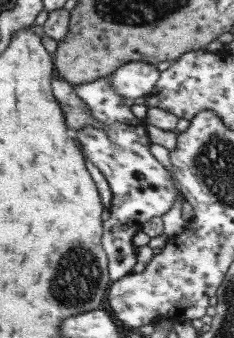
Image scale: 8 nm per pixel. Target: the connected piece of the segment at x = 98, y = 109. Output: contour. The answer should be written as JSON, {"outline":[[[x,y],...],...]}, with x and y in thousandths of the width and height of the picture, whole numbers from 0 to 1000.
{"outline":[[[462,225],[308,254],[321,281],[342,287],[397,352],[440,364],[449,379],[410,382],[355,373],[316,399],[363,441],[363,470],[415,494],[457,533],[474,565],[466,645],[436,660],[432,731],[453,749],[457,802],[470,834],[564,805],[577,784],[577,731],[560,716],[573,689],[645,645],[692,639],[731,618],[761,589],[752,553],[731,524],[637,447],[615,361],[560,337],[551,317],[526,308],[526,290],[487,272]]]}

